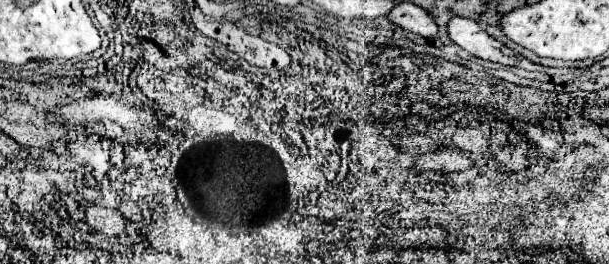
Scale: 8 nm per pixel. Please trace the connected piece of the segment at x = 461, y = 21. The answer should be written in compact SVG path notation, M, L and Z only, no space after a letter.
M453 17L449 21L447 29L449 29L449 37L451 37L453 43L457 43L459 47L463 47L465 51L469 51L471 55L475 55L479 59L487 59L487 61L503 64L505 57L515 57L513 49L505 47L505 43L501 43L499 39L491 37L473 19Z

